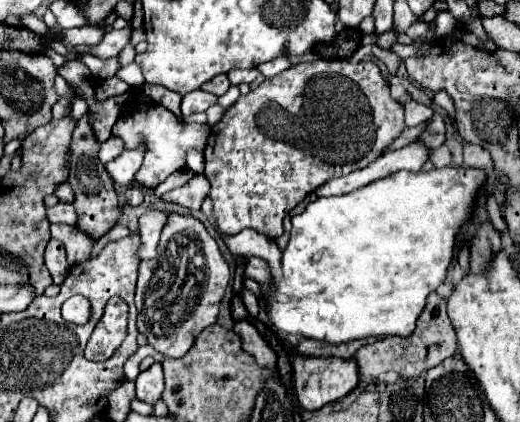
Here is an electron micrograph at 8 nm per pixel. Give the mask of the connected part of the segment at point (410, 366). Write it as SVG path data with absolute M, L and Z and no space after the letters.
M430 293L426 299L426 307L422 311L422 315L418 317L416 329L412 335L408 337L384 337L378 339L374 343L362 345L354 359L358 365L358 373L366 379L374 379L386 371L396 371L402 377L418 377L420 373L428 371L430 367L436 367L438 363L442 363L446 357L452 357L458 349L458 341L456 341L456 331L454 325L450 321L450 317L446 315L446 299L440 297L438 293Z

